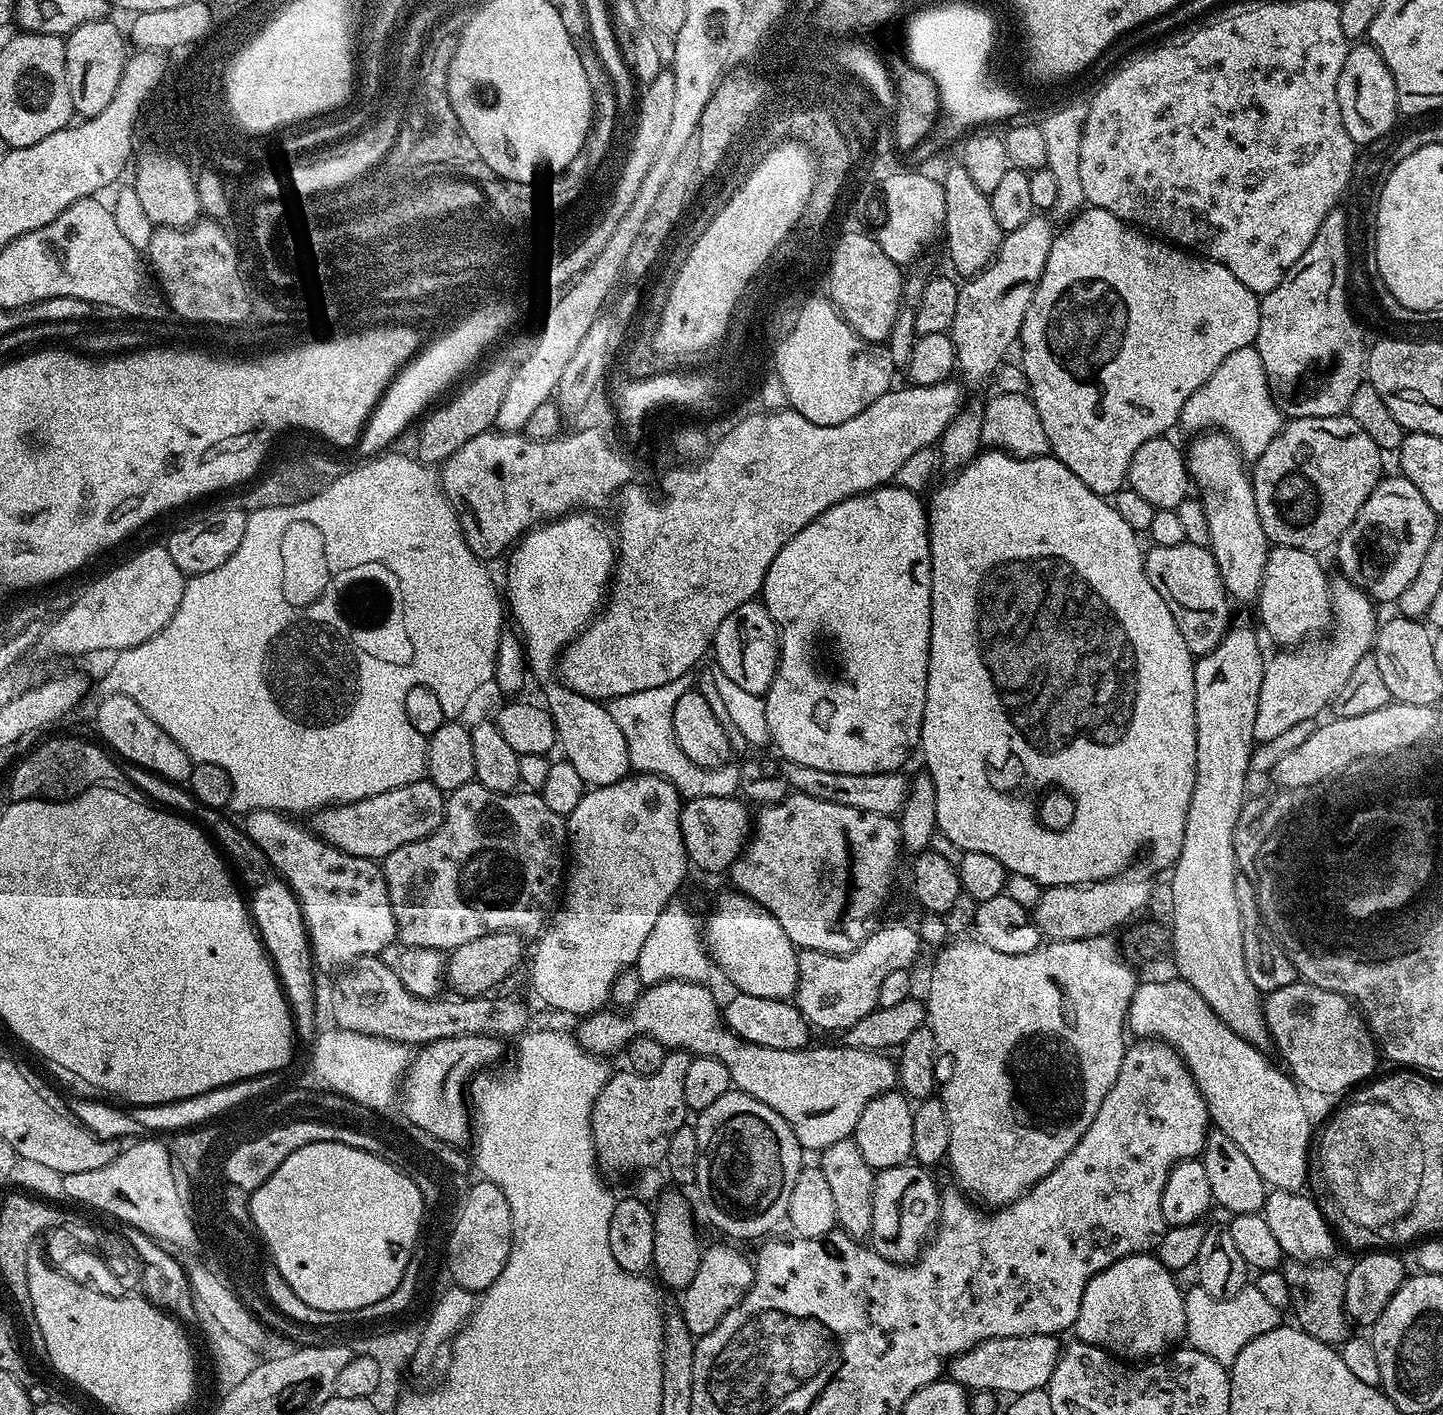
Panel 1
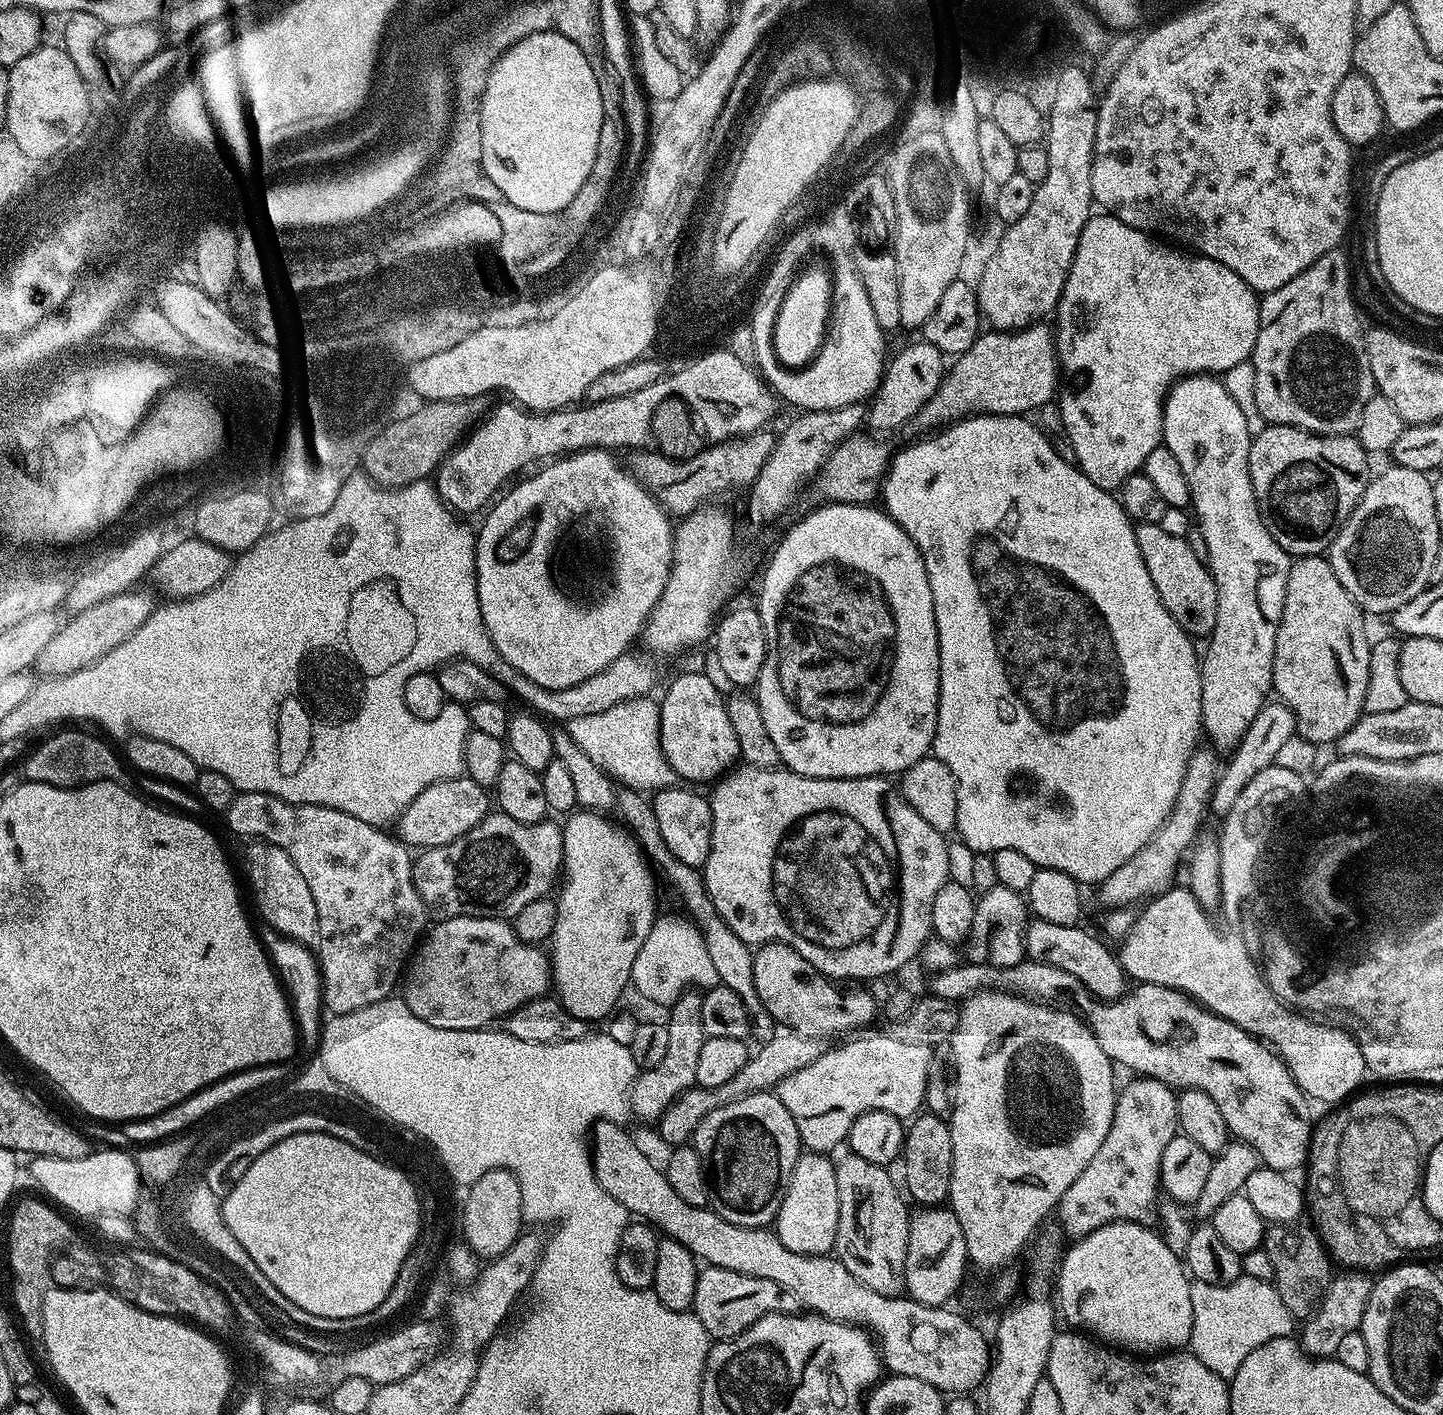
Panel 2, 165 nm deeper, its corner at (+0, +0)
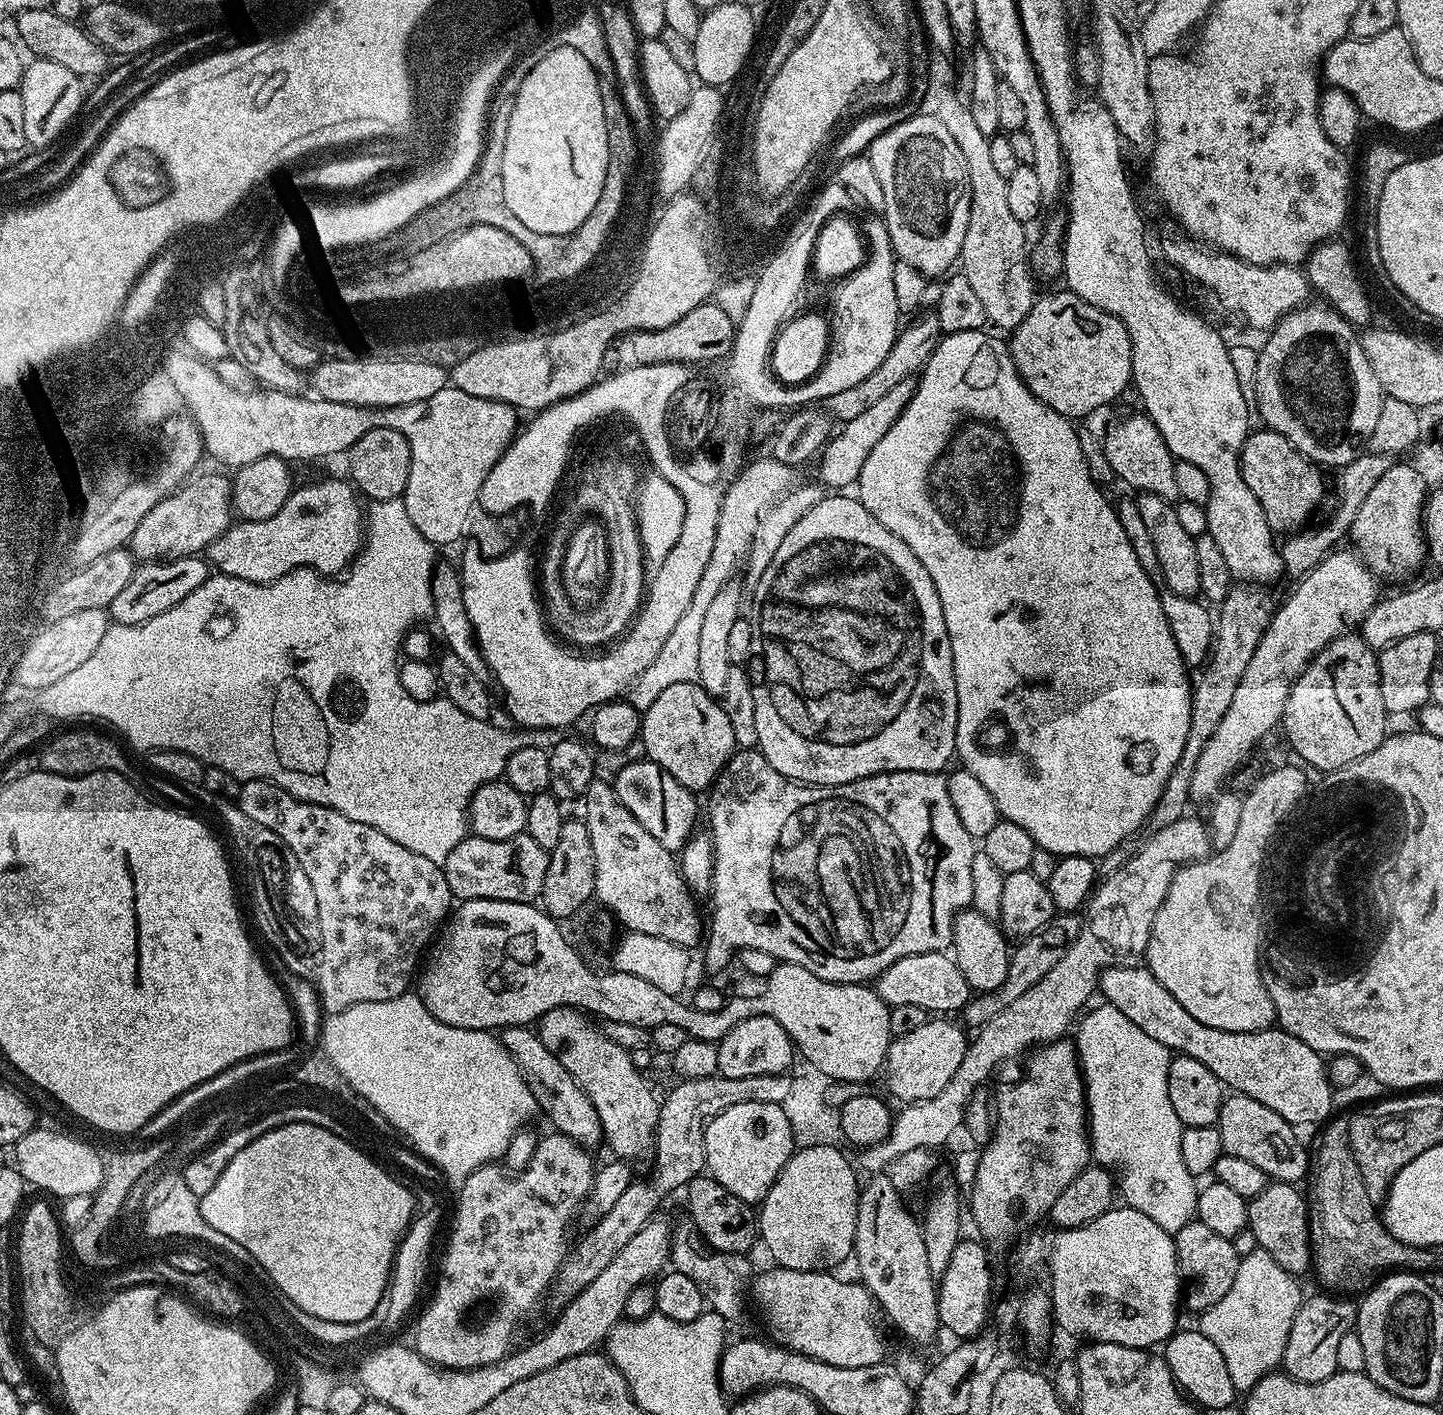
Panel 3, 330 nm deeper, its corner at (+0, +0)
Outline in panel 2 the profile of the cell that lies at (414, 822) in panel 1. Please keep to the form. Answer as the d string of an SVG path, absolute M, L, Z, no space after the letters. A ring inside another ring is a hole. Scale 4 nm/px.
M466 774L455 776L453 780L439 780L414 798L410 806L395 821L394 828L399 839L416 850L446 846L454 842L454 838L462 838L490 811L490 792L478 782L474 782ZM489 804L489 805L488 805ZM400 831L400 832L399 832ZM416 847L416 848L415 848Z

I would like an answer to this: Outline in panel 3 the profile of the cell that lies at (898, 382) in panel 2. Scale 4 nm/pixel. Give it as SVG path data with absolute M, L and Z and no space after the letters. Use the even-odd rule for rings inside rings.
M911 378L898 382L898 386L892 387L877 404L870 406L870 410L865 410L863 414L858 414L858 418L850 418L843 421L841 428L844 429L841 432L839 429L833 435L818 456L821 480L819 480L819 483L825 489L848 490L851 484L853 487L859 481L862 474L862 466L866 466L866 458L870 458L870 450L874 450L874 446L878 446L878 442L882 442L882 438L886 435L886 430L890 430L890 426L894 426L894 422L898 422L902 410L906 410L906 406L910 402L915 389L915 379Z

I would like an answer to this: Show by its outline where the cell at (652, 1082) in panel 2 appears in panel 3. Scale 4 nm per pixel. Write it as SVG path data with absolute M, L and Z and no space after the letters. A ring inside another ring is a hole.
M746 748L733 752L732 757L728 760L728 765L720 771L716 778L716 783L710 789L712 797L708 800L708 828L712 838L712 849L714 850L714 874L712 875L712 891L710 893L710 901L712 900L712 936L716 940L712 940L708 945L705 943L704 948L704 968L710 975L716 976L719 972L724 972L728 968L728 963L733 963L734 950L741 948L749 948L754 950L761 957L773 956L773 961L783 962L785 964L797 964L798 966L810 966L814 974L818 974L818 978L822 978L826 982L834 982L835 984L863 984L865 982L875 981L880 973L888 969L891 964L898 962L898 958L909 956L910 954L926 954L927 952L943 952L951 949L952 946L952 923L955 922L958 913L963 912L969 907L974 894L974 878L970 875L970 870L974 866L974 858L978 851L978 844L974 837L966 830L966 826L962 826L962 822L958 819L958 812L954 810L954 806L950 802L950 790L948 789L947 775L938 772L882 772L879 776L867 776L861 780L855 780L849 784L834 784L831 786L809 786L801 784L795 780L788 780L782 774L778 774L778 770L774 770L770 766L770 762L766 762L764 755L756 748Z

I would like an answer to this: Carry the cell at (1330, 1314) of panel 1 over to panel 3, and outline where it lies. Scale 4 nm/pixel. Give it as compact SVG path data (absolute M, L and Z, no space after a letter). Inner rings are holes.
M1269 1182L1253 1200L1248 1201L1248 1226L1254 1238L1258 1238L1259 1248L1266 1250L1282 1270L1293 1274L1309 1271L1312 1264L1312 1239L1308 1237L1308 1201L1303 1191L1299 1192L1296 1184L1281 1184L1279 1182Z

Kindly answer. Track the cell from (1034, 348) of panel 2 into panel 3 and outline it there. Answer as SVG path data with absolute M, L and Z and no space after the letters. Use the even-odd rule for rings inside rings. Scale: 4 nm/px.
M1061 290L1049 296L1041 295L1032 303L1030 314L1022 318L1019 326L1011 329L1010 336L1016 373L1034 398L1050 406L1050 410L1058 410L1058 414L1063 416L1088 416L1103 404L1118 399L1132 384L1132 347L1126 326L1114 314L1106 314L1098 310L1098 306L1090 306L1090 302L1078 298L1078 294L1073 292Z

